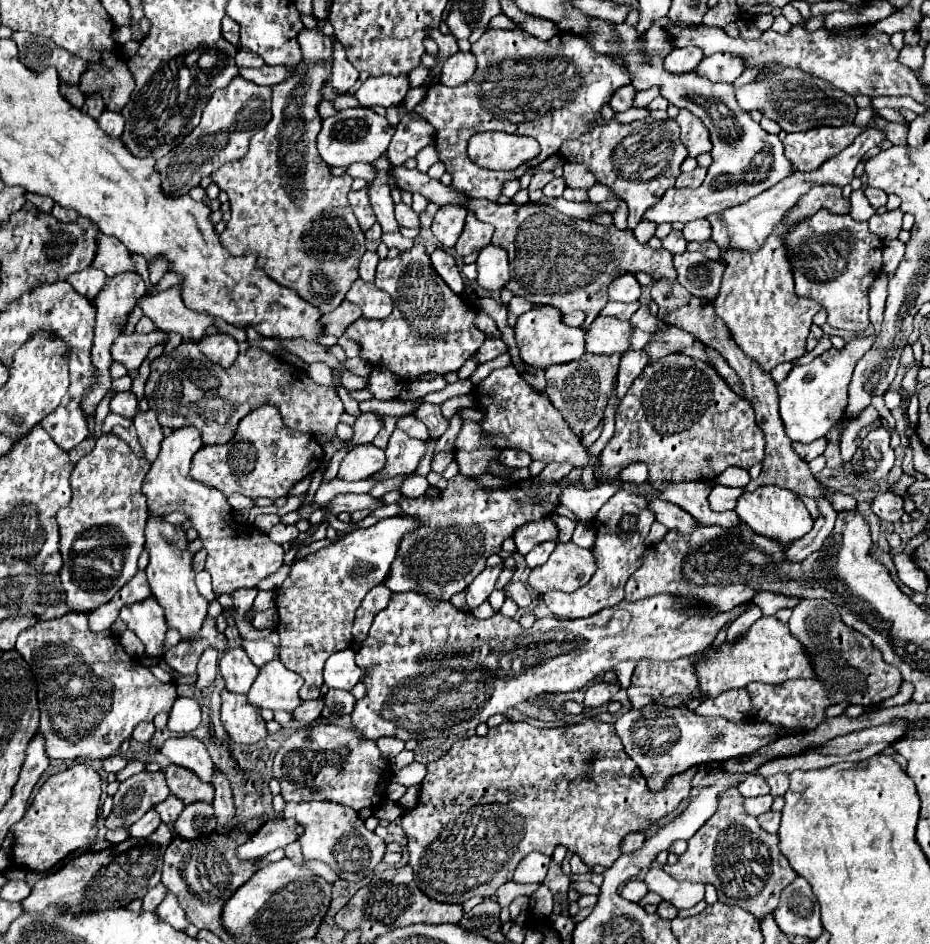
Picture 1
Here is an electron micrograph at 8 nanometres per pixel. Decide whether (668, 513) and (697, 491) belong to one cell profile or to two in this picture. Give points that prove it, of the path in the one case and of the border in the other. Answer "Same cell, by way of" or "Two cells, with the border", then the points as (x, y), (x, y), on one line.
Two cells, with the border (646, 499), (659, 497), (668, 500), (679, 506), (679, 508), (686, 510), (695, 520), (698, 520), (698, 523)

